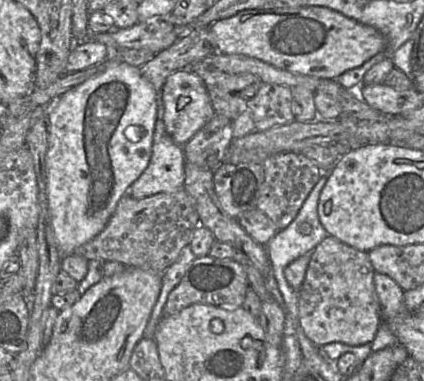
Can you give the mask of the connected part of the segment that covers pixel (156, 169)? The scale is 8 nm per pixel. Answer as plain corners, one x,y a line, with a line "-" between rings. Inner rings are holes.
162,90
157,91
156,101
157,121
152,156
145,171
130,187
130,193
136,199
184,188
185,154
183,147
175,143
166,131

